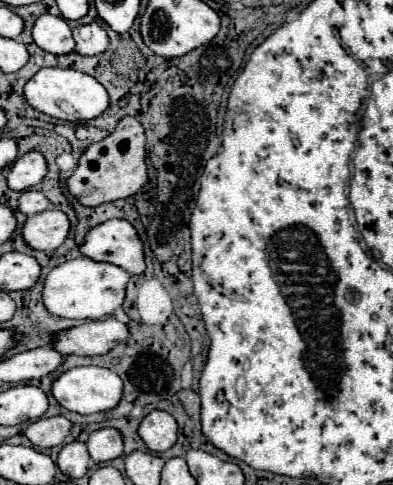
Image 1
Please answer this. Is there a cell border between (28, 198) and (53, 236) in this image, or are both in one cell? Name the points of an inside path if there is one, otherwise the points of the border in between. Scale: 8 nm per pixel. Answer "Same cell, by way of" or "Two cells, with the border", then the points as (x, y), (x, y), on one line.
Two cells, with the border (27, 218), (30, 218), (32, 215), (36, 215), (36, 213), (42, 213), (42, 211), (47, 211), (49, 208), (53, 208)

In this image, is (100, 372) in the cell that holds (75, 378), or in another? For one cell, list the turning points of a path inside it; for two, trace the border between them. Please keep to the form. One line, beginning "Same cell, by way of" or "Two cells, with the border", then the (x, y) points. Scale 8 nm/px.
Same cell, by way of (87, 372)

